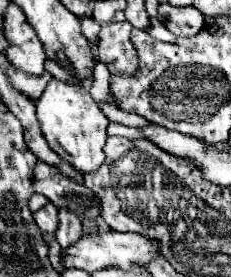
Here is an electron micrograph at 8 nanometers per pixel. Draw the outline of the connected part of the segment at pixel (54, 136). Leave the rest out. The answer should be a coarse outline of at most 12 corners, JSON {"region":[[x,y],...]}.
{"region":[[51,79],[35,101],[49,147],[81,173],[105,161],[109,119],[75,83]]}

